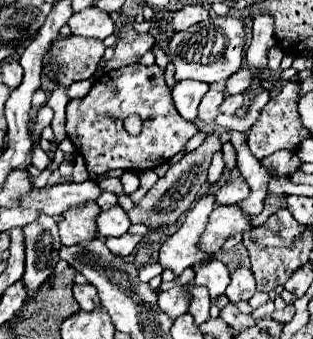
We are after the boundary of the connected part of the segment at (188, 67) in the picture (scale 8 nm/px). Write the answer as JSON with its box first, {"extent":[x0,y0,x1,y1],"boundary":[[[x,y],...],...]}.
{"extent":[169,17,247,83],"boundary":[[[211,17],[201,25],[179,31],[169,41],[169,59],[175,65],[175,79],[197,79],[203,83],[219,83],[229,79],[243,67],[243,49],[247,41],[247,29],[241,19],[235,17]]]}

